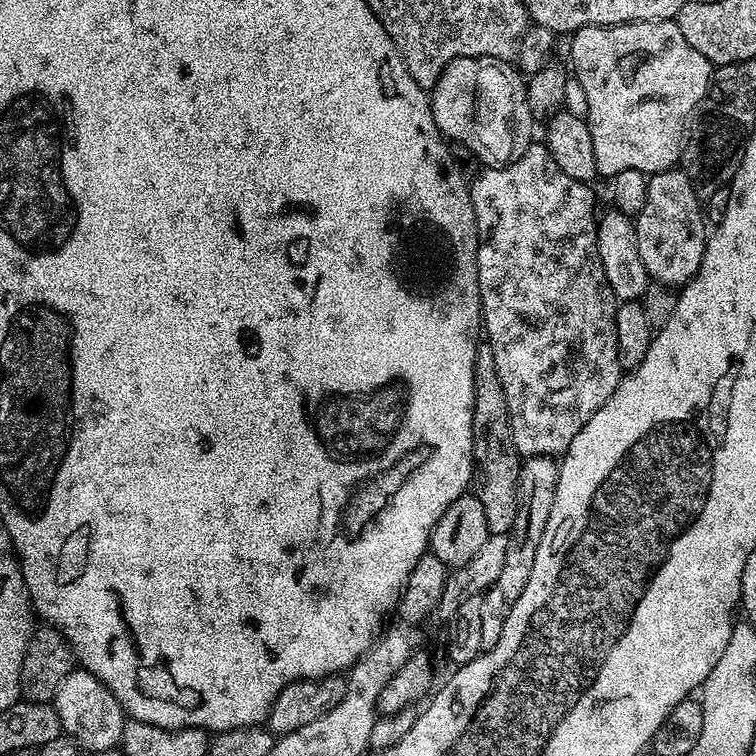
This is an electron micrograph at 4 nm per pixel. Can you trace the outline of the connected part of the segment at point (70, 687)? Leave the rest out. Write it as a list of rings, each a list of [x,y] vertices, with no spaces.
[[[73,667],[56,691],[54,707],[63,735],[72,737],[81,749],[88,752],[108,752],[117,747],[126,723],[126,713],[110,690],[85,668]]]

